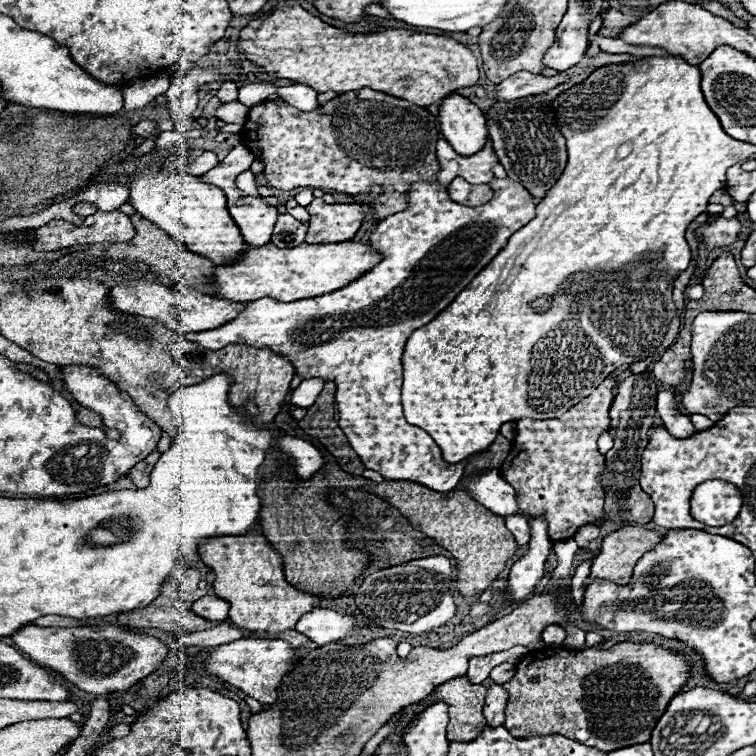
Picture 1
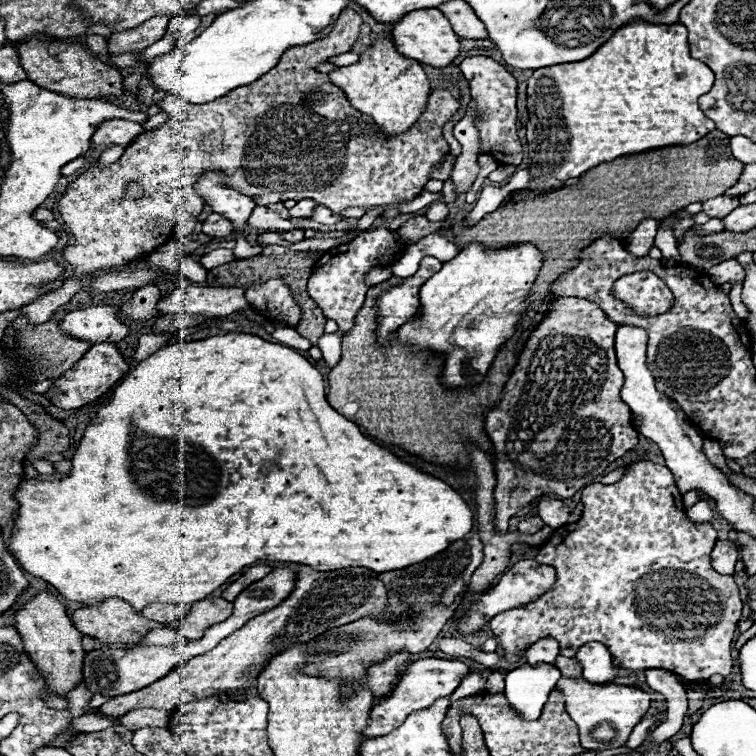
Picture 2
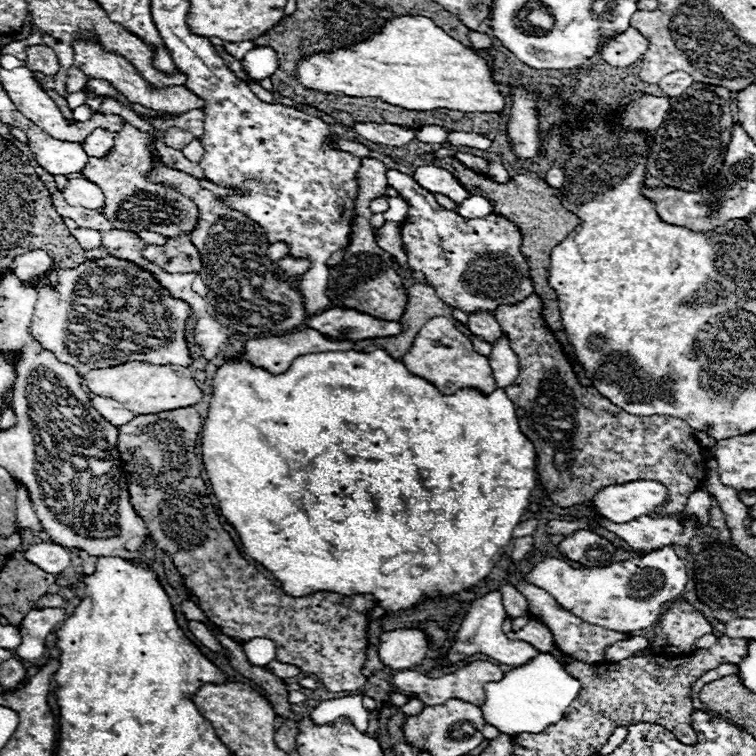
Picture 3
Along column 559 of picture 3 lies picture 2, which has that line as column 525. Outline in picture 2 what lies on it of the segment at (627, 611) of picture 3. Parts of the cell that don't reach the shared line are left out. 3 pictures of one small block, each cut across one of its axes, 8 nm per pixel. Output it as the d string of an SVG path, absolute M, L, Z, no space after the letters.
M520 560L520 562L516 562L506 574L500 576L500 580L498 580L496 586L492 586L488 592L484 592L484 594L478 596L478 600L470 606L470 610L458 620L458 630L460 630L462 634L478 632L478 630L482 630L482 626L484 626L490 618L494 618L496 614L536 600L536 598L542 596L546 590L550 590L550 586L552 586L554 582L556 582L556 570L554 570L552 566L538 564L536 560Z

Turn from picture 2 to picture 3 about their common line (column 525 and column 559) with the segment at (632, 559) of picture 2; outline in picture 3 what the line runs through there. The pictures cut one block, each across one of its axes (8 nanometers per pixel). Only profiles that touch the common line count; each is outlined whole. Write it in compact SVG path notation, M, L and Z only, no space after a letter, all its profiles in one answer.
M520 582L516 588L518 588L520 594L526 596L532 618L550 628L550 632L552 636L554 636L554 640L556 640L556 648L558 648L564 656L572 658L572 662L584 662L584 664L602 662L602 656L606 654L608 646L612 646L612 644L618 642L618 640L626 640L626 638L628 638L628 634L624 634L624 632L614 632L614 630L606 630L606 628L588 624L588 622L580 620L578 616L574 616L572 612L566 612L564 608L558 606L558 602L556 602L546 590L542 590L542 588L538 588L538 586L532 586L532 584L528 584L528 582Z

